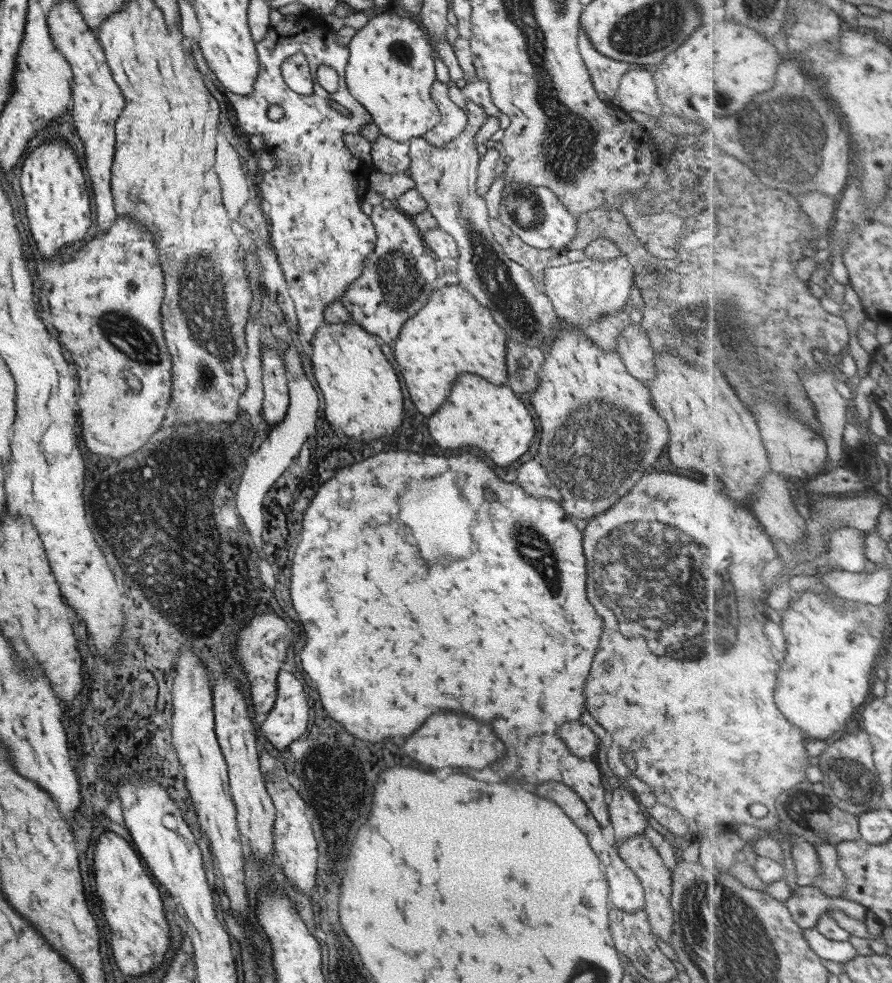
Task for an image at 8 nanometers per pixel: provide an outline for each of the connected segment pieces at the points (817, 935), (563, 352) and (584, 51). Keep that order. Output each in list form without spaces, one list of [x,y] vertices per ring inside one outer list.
[[[815,927],[806,929],[805,935],[815,952],[824,959],[845,965],[858,956],[858,950],[852,941],[830,940]]]
[[[564,324],[544,350],[544,355],[539,385],[530,395],[540,422],[540,458],[537,460],[559,488],[559,504],[564,512],[588,521],[612,508],[637,483],[642,472],[664,456],[668,428],[656,410],[650,389],[628,372],[617,351],[602,350],[582,328]]]
[[[579,29],[577,43],[598,97],[604,102],[611,102],[618,92],[622,76],[630,71],[630,64],[600,54],[582,29]]]

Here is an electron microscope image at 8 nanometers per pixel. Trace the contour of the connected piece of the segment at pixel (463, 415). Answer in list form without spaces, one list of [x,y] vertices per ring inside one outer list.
[[[472,374],[460,376],[452,386],[452,394],[436,414],[428,418],[428,430],[440,448],[478,448],[498,466],[516,462],[536,434],[534,416],[506,386],[494,386],[488,380]]]

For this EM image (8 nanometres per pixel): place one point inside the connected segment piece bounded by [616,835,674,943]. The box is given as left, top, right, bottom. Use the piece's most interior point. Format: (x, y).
(637, 852)

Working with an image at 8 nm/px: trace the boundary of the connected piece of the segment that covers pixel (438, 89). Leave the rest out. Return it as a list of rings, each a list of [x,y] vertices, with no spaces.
[[[434,82],[432,84],[432,101],[441,113],[441,119],[432,130],[429,130],[423,138],[436,146],[436,148],[444,148],[446,144],[454,141],[464,130],[467,123],[467,115],[464,110],[458,108],[452,100],[450,100],[449,87],[442,82]]]

